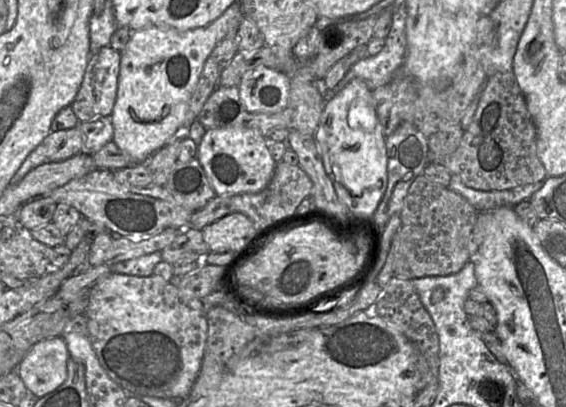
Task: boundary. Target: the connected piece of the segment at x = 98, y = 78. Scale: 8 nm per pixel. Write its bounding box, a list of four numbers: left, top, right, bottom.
[72,45,120,122]

